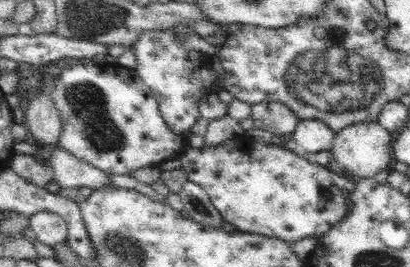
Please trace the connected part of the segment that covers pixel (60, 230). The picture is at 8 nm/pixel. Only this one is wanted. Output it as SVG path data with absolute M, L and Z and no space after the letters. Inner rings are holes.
M38 211L26 218L41 243L52 247L68 239L67 222L57 213Z

